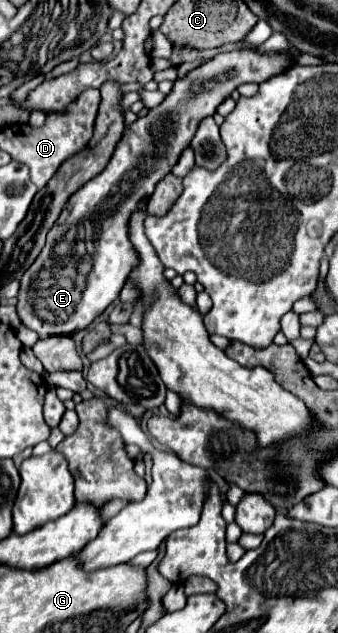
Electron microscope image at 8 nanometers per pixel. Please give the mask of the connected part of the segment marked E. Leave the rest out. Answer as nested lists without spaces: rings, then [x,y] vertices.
[[[253,49],[219,53],[183,79],[177,79],[159,107],[139,117],[133,125],[127,125],[111,163],[71,195],[55,227],[49,231],[39,259],[23,273],[17,295],[17,313],[23,325],[45,339],[83,331],[99,317],[119,297],[133,263],[137,263],[137,253],[127,239],[129,215],[135,209],[145,211],[147,195],[171,171],[175,159],[179,159],[179,151],[193,139],[199,119],[213,115],[217,105],[241,83],[261,83],[281,69],[285,71],[291,63],[287,55],[259,55]]]

